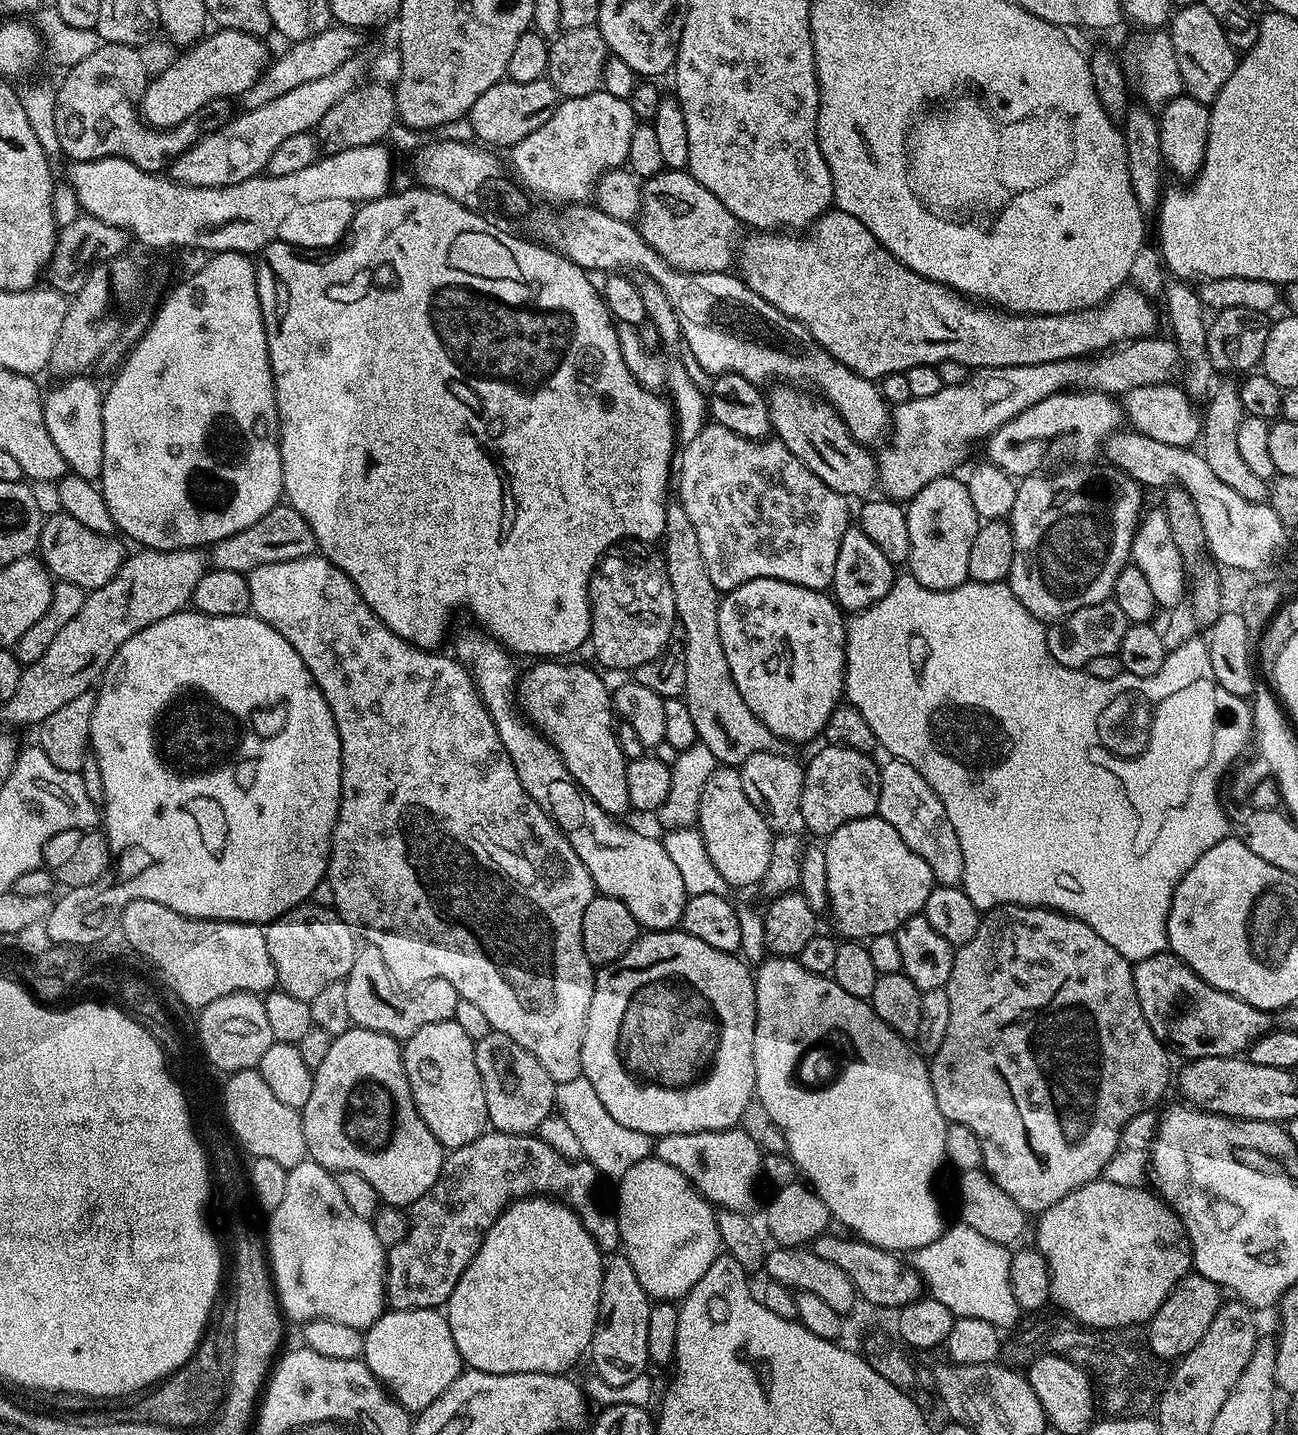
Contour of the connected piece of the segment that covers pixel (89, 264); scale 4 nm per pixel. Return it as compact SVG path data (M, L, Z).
M82 214L70 226L59 229L56 245L46 269L46 280L51 287L56 288L65 298L75 296L82 286L86 286L88 271L97 264L105 264L116 256L125 255L124 248L130 244L128 233L118 226L110 226L93 216Z

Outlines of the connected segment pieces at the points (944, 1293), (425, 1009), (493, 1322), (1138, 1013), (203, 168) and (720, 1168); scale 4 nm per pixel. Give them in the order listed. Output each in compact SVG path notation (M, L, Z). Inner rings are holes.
M956 1222L953 1228L952 1225L945 1227L944 1233L930 1242L930 1246L922 1246L911 1253L910 1263L924 1280L927 1291L935 1300L942 1302L942 1306L949 1308L953 1317L982 1318L982 1322L990 1322L996 1328L1012 1330L1017 1327L1022 1313L1010 1286L1011 1257L1012 1252L1005 1245L990 1242L990 1238L982 1238L978 1230L970 1230L970 1226Z
M370 943L357 947L354 966L350 966L350 974L344 977L343 982L353 1025L393 1036L401 1042L418 1034L422 1026L456 1019L458 1002L461 1000L458 990L454 990L454 986L450 986L446 978L434 978L419 990L397 988L391 974L386 970L382 950Z
M526 1196L523 1200L513 1200L499 1218L490 1226L482 1246L476 1257L466 1266L462 1278L458 1278L458 1286L454 1286L454 1294L450 1294L446 1305L448 1325L454 1334L454 1346L458 1346L461 1361L469 1369L486 1371L490 1374L518 1374L519 1372L551 1372L567 1373L580 1360L580 1355L587 1353L592 1346L592 1335L600 1313L600 1295L602 1294L602 1278L604 1277L605 1253L596 1244L594 1237L588 1233L586 1226L574 1209L568 1207L563 1199L551 1196Z
M1002 904L999 908L993 908L983 913L974 938L970 938L970 942L959 945L955 949L955 953L954 966L950 970L950 978L946 985L950 998L950 1022L946 1025L946 1038L943 1039L942 1046L938 1046L936 1055L930 1060L934 1098L938 1098L938 1110L942 1110L945 1120L953 1124L970 1126L970 1130L974 1130L974 1134L978 1134L978 1142L982 1142L982 1158L984 1159L982 1167L989 1178L998 1182L998 1186L1002 1186L1002 1190L1006 1190L1006 1194L1010 1194L1010 1198L1014 1198L1014 1202L1018 1202L1018 1206L1025 1214L1032 1214L1032 1212L1039 1214L1050 1206L1054 1206L1054 1202L1062 1202L1062 1198L1066 1198L1066 1194L1070 1194L1083 1184L1089 1184L1092 1180L1097 1179L1103 1173L1106 1162L1110 1162L1110 1158L1114 1158L1114 1154L1120 1151L1122 1147L1120 1132L1126 1126L1126 1122L1130 1122L1138 1114L1157 1107L1155 1104L1163 1098L1164 1091L1168 1088L1168 1055L1170 1052L1164 1041L1156 1037L1154 1030L1150 1030L1150 1022L1146 1022L1146 1014L1142 1014L1142 1006L1138 1002L1138 990L1134 990L1133 965L1126 958L1122 958L1122 954L1118 954L1118 950L1114 950L1114 946L1110 946L1110 942L1098 938L1098 934L1094 934L1094 930L1090 930L1090 926L1086 926L1086 922L1082 922L1078 918L1067 916L1064 912L1056 912L1052 908Z
M361 50L354 58L350 58L350 62L342 62L334 74L326 74L326 78L306 82L303 86L294 86L294 90L282 94L282 98L274 98L274 102L266 102L266 106L241 111L241 116L233 115L218 131L201 135L192 147L172 161L171 179L195 188L221 188L261 175L268 167L270 154L274 154L275 148L285 138L315 130L330 106L342 102L346 94L365 83L366 73L371 69L373 61L373 57L366 53Z
M740 1126L717 1132L687 1132L659 1137L654 1156L686 1177L711 1205L751 1213L756 1204L756 1183L762 1180L762 1153L758 1140Z

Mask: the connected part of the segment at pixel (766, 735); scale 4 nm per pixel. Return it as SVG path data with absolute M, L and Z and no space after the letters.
M678 502L669 503L666 510L664 535L662 537L662 555L666 574L670 578L670 590L674 590L674 606L679 631L684 634L684 657L686 658L686 686L682 699L690 710L690 718L694 718L694 730L699 743L714 754L714 758L724 766L739 766L750 754L782 754L792 756L793 745L780 736L774 735L746 706L742 694L738 694L738 686L734 686L734 674L730 674L730 662L726 662L726 650L722 650L722 638L718 638L718 610L722 599L721 592L710 582L710 574L706 570L706 561L702 559L702 550L698 546L698 533L690 526L690 518L686 510Z

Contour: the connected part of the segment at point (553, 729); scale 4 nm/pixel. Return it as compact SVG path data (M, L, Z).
M544 658L528 673L519 677L516 685L518 707L525 720L536 729L540 735L558 750L562 762L566 766L568 776L583 788L587 796L601 806L610 816L621 817L622 813L631 809L629 790L626 785L627 761L621 752L614 729L614 709L611 701L611 691L605 686L601 673L595 667L587 668L584 664L564 664L560 658Z

